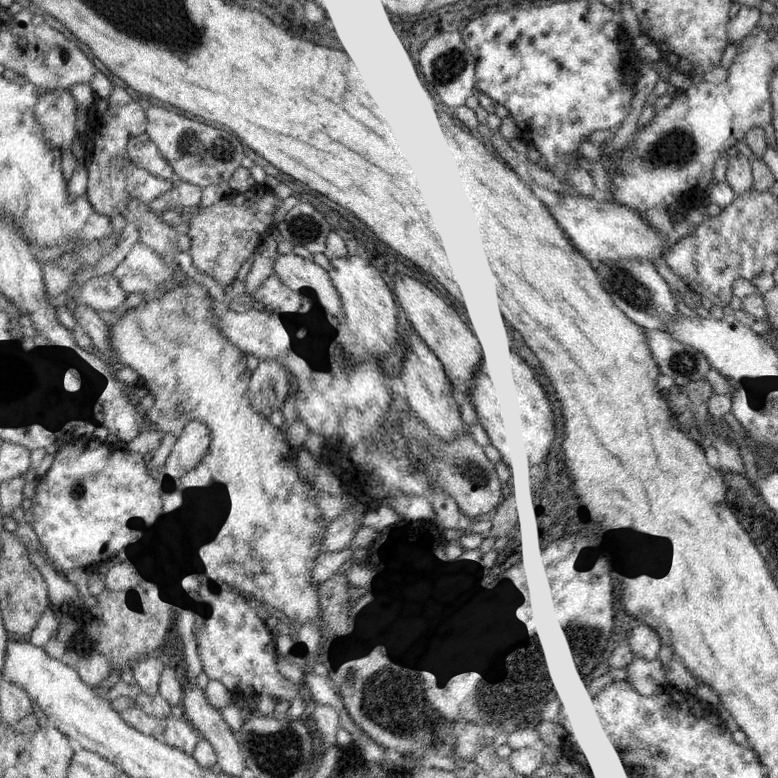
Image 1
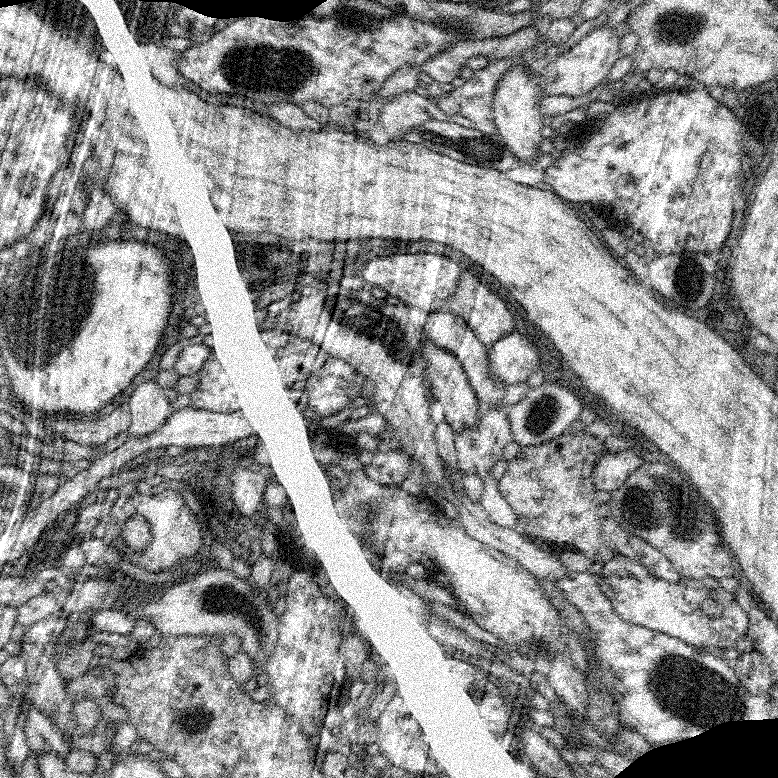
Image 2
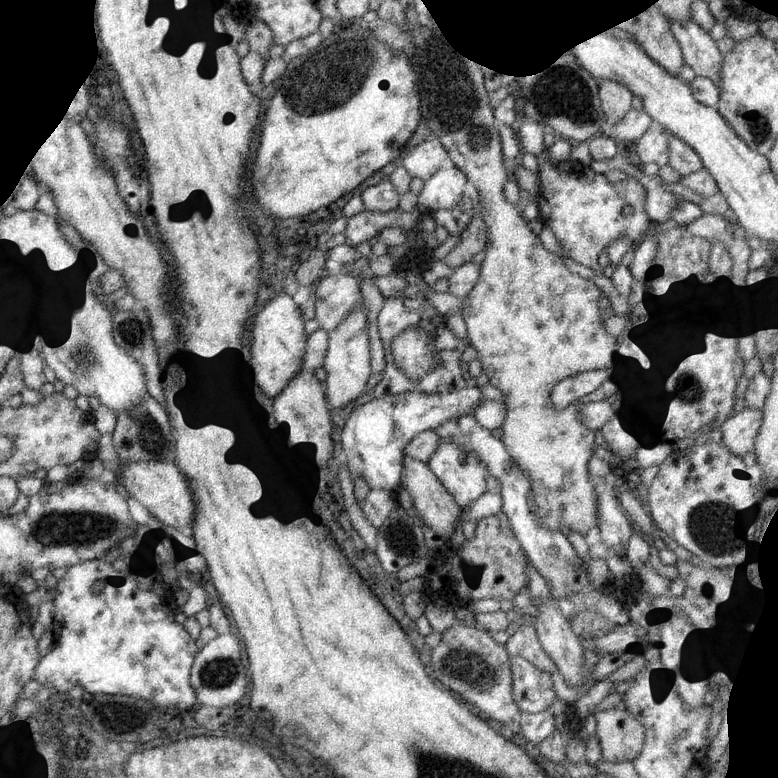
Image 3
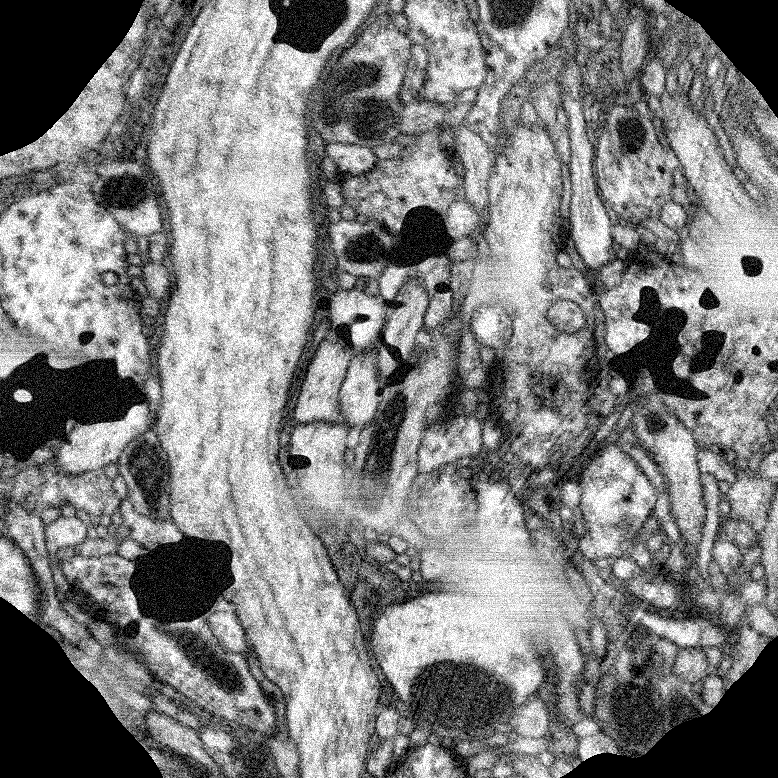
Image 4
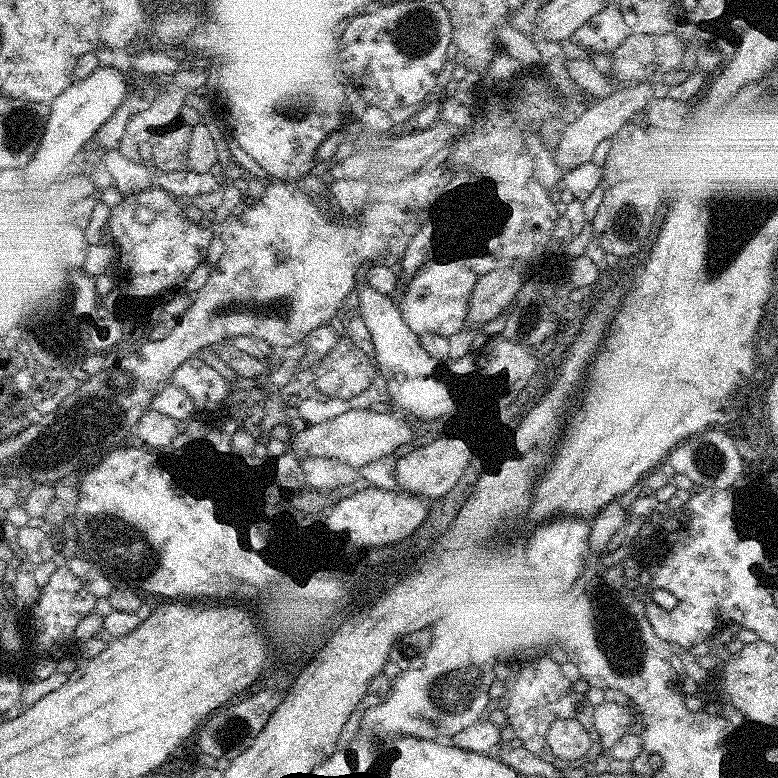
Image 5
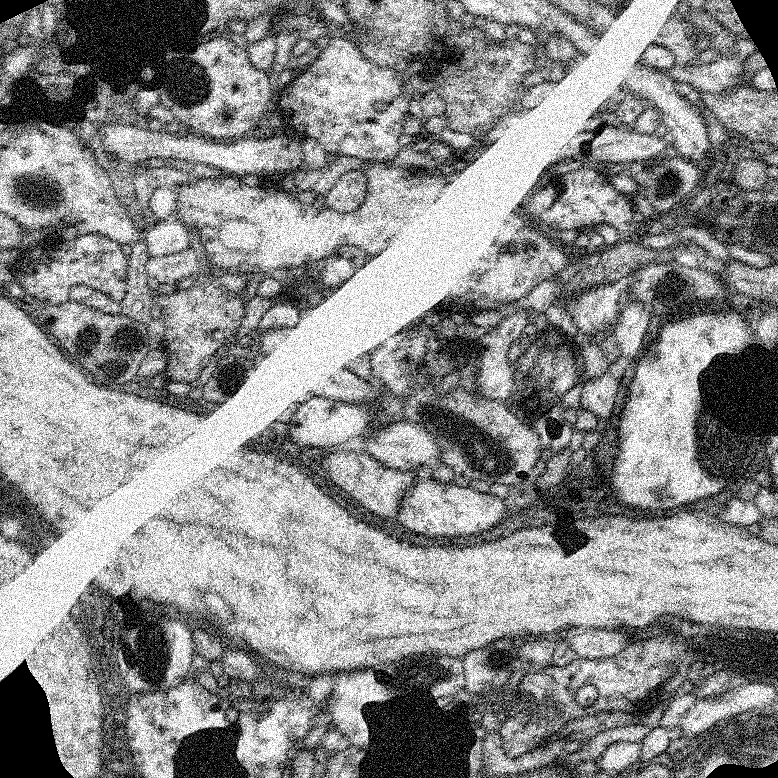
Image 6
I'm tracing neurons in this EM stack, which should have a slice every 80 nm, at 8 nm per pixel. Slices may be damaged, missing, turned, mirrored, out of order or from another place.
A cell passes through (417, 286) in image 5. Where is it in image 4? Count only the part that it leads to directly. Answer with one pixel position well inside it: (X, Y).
(434, 270)

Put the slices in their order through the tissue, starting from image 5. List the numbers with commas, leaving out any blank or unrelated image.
5, 3, 1, 6, 4, 2

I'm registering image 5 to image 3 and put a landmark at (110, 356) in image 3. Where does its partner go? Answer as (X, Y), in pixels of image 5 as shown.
(444, 664)

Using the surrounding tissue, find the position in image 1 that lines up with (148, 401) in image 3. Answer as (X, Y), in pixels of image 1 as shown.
(637, 316)

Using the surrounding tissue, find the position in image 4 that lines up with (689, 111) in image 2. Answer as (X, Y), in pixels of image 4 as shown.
(4, 282)

